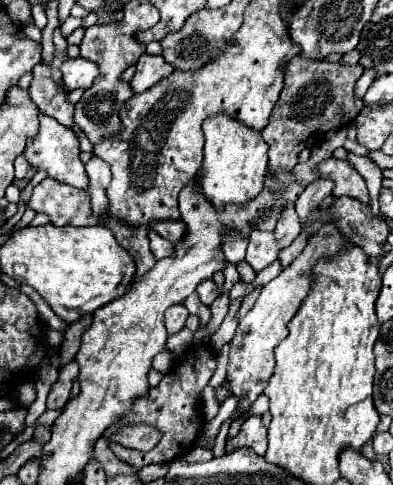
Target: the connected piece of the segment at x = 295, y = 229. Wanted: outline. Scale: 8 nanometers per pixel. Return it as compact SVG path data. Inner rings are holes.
M289 202L283 210L281 216L277 220L277 228L275 228L275 236L281 248L287 248L287 244L291 244L291 240L301 232L301 224L299 218L295 216L295 206Z

